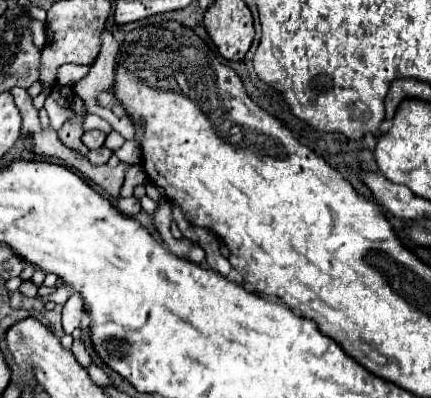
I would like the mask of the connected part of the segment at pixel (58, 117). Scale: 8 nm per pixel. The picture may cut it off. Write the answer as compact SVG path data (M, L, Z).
M48 97L48 99L46 99L44 107L46 107L46 111L48 111L50 127L52 127L52 129L60 129L60 127L64 125L66 117L70 119L70 117L72 117L72 113L74 113L74 111L72 111L72 107L60 107L52 97Z

